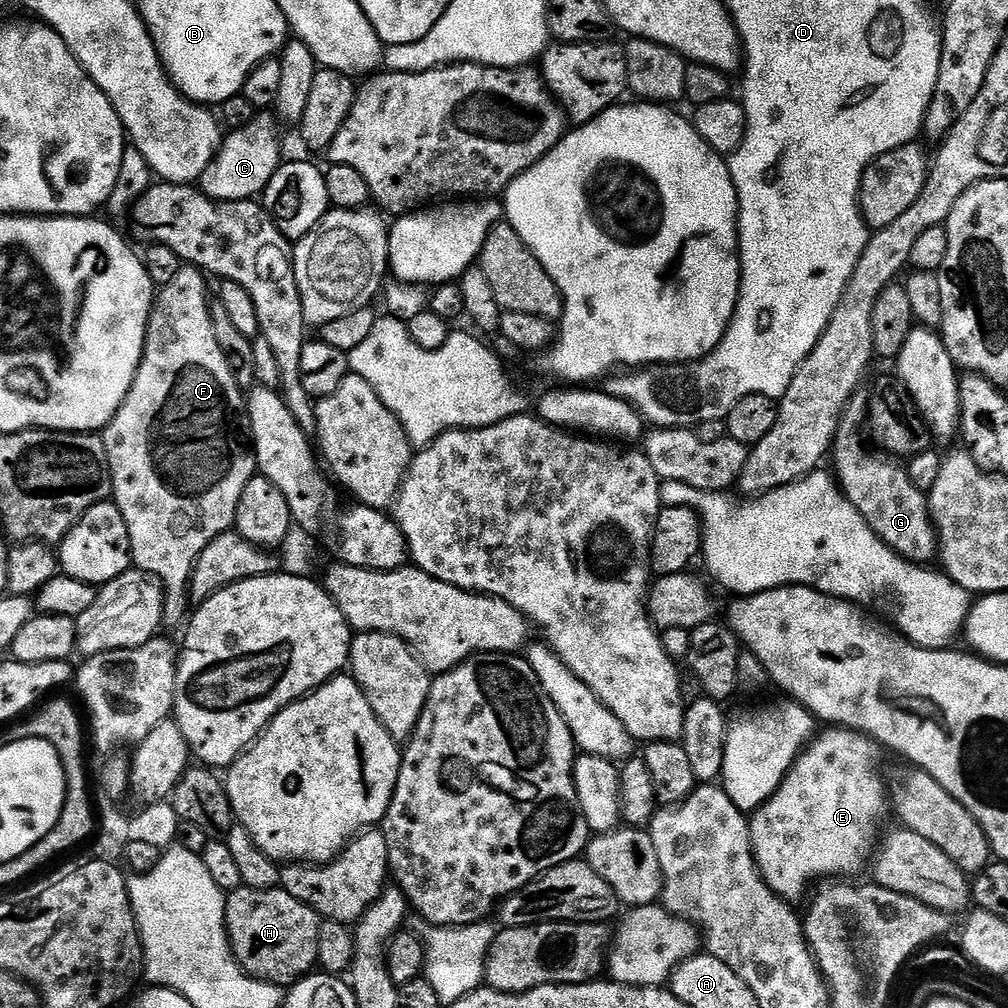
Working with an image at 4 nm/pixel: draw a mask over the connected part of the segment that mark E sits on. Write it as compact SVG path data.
M828 726L823 729L809 743L808 747L800 753L800 757L794 762L794 766L786 774L786 778L782 782L782 786L778 786L778 790L767 802L757 810L751 813L748 829L752 835L752 853L756 859L756 868L760 872L760 880L770 886L770 890L774 890L774 894L778 894L782 899L789 902L797 902L809 895L810 889L817 882L823 881L825 878L852 878L855 872L860 872L869 867L870 861L874 856L874 849L878 844L878 835L876 836L876 823L887 813L890 808L890 796L886 791L886 784L880 781L880 776L876 771L880 768L880 752L881 745L875 740L871 740L869 736L864 736L860 732L851 732L849 728L838 728Z

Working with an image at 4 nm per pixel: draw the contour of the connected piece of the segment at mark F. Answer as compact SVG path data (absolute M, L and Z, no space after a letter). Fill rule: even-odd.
M181 266L178 274L171 282L166 282L155 293L152 313L148 316L148 333L144 339L144 353L136 371L134 382L122 402L122 406L114 414L108 427L102 435L106 454L110 458L110 474L112 475L112 500L122 510L122 518L126 518L126 528L130 530L132 546L132 563L141 572L147 572L155 578L164 589L164 624L183 625L190 616L190 585L192 572L196 569L200 555L214 538L223 532L233 531L236 515L240 513L242 490L257 475L256 449L252 446L252 437L246 415L246 396L238 386L236 374L226 362L226 354L222 354L222 346L218 346L218 338L214 338L214 322L212 321L212 306L208 296L208 284L205 273L195 266Z

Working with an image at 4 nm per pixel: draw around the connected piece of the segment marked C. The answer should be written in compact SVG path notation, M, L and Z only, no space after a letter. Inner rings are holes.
M257 114L250 126L233 128L223 137L219 151L200 175L198 187L210 200L221 204L239 200L256 200L279 170L280 128L277 117L272 114ZM277 124L277 125L276 125Z

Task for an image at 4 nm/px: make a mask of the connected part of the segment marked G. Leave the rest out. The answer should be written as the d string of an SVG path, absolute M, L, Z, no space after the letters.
M857 394L844 407L830 453L831 471L841 492L878 534L880 541L914 564L927 565L938 556L936 530L928 514L928 498L910 482L907 467L887 454L864 445L868 422L867 395Z

